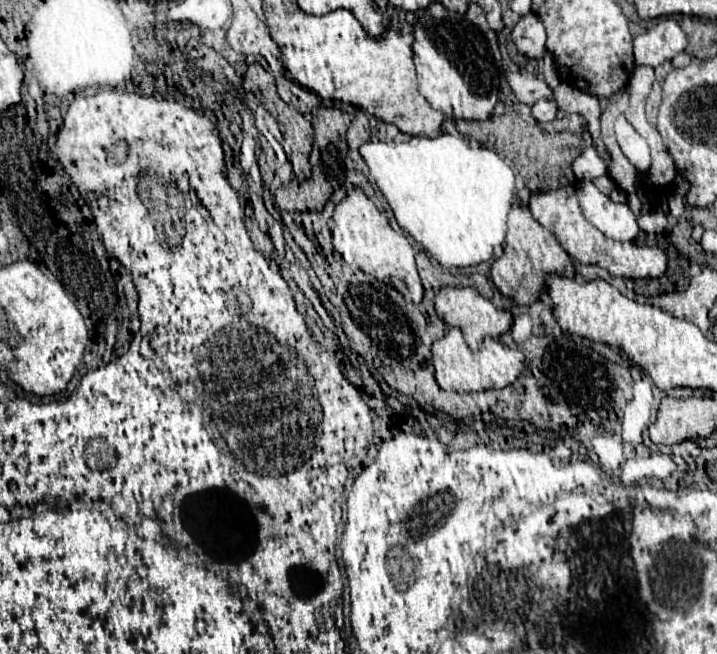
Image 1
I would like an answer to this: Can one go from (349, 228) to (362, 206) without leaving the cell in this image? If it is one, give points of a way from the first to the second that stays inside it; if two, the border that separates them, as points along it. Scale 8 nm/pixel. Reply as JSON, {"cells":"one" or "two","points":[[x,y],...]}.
{"cells":"one","points":[[358,216]]}

